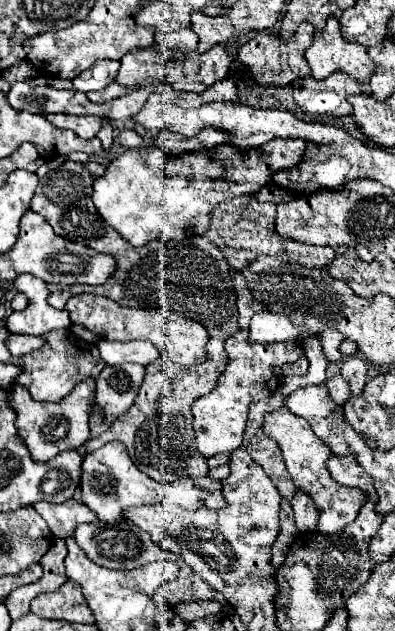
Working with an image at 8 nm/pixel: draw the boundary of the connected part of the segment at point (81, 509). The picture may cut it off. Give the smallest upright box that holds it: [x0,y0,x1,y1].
[33,498,97,538]

